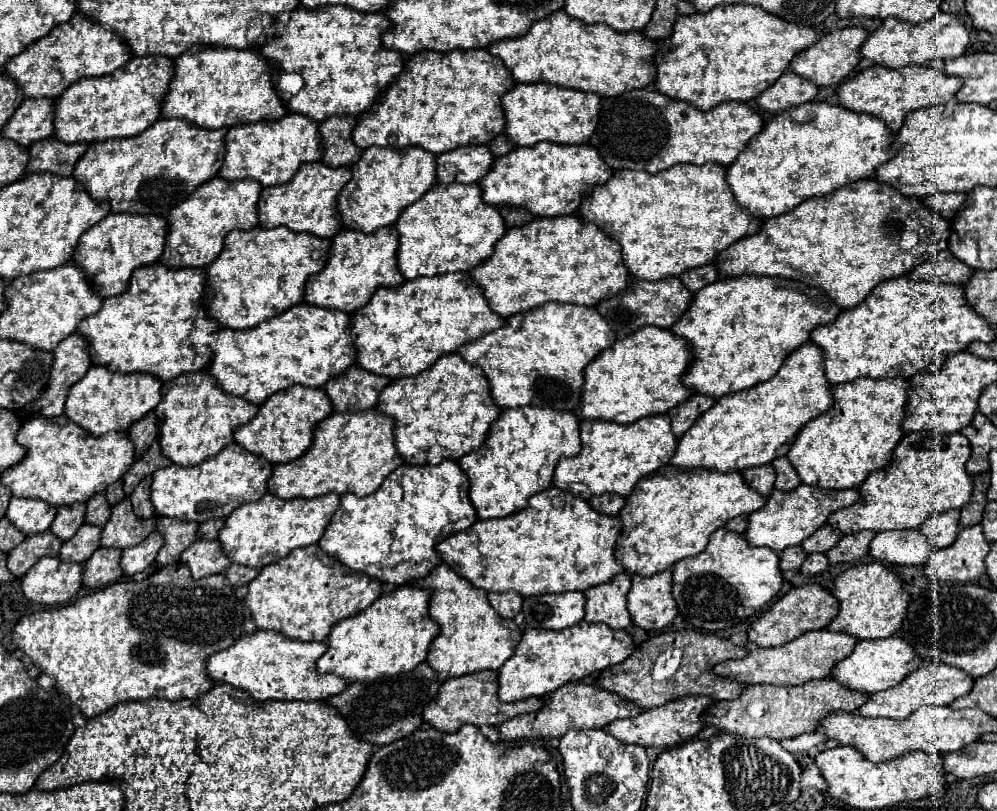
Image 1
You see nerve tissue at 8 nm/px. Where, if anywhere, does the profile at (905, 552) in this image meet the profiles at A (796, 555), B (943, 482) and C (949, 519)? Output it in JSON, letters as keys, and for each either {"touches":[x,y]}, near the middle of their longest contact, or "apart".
{"A":"apart","B":{"touches":[897,530]},"C":{"touches":[927,538]}}

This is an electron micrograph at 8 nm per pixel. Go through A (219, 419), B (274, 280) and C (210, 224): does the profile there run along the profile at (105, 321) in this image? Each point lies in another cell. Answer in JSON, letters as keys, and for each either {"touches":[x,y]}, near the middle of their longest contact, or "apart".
{"A":{"touches":[184,373]},"B":{"touches":[204,302]},"C":{"touches":[181,266]}}

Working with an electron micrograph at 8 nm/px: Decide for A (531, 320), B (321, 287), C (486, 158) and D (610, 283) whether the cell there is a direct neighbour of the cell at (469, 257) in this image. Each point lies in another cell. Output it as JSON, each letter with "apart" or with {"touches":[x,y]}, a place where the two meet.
{"A":"apart","B":{"touches":[397,252]},"C":{"touches":[457,183]},"D":{"touches":[493,252]}}

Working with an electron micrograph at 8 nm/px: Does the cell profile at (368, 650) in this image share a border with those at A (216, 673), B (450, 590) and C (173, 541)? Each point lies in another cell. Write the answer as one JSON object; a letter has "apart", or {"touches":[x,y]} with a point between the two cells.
{"A":{"touches":[329,673]},"B":{"touches":[429,615]},"C":"apart"}

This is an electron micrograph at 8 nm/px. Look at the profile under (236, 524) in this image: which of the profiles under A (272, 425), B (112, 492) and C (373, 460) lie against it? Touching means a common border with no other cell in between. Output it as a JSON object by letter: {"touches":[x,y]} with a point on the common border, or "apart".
{"A":"apart","B":"apart","C":{"touches":[304,497]}}

